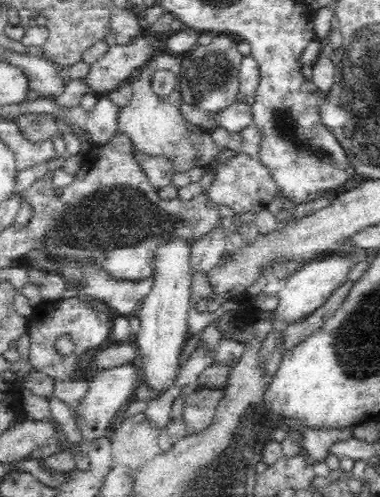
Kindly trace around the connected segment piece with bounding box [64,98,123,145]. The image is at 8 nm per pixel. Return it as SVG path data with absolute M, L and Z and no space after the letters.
M98 98L94 108L85 110L78 106L65 114L66 121L76 123L93 144L102 144L118 130L118 118L123 107L115 104L110 98Z

